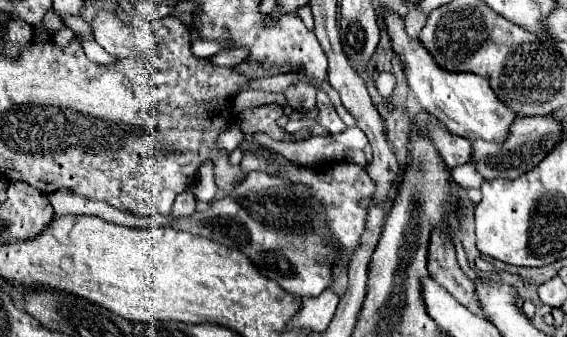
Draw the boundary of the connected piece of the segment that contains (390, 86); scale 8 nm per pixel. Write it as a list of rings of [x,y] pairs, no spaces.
[[[380,72],[374,78],[374,84],[376,84],[376,90],[382,96],[382,100],[388,102],[390,96],[392,96],[392,92],[394,92],[394,88],[396,88],[396,76],[390,74],[390,72]]]

